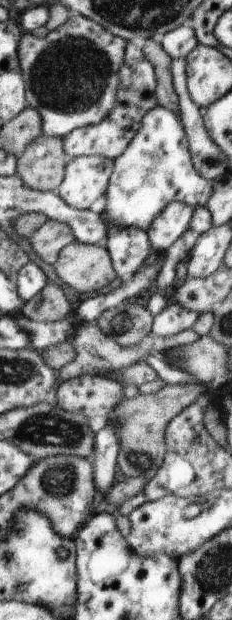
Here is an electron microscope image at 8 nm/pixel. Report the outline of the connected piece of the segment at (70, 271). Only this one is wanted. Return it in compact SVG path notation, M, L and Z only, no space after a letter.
M72 241L60 251L53 267L58 279L68 287L77 293L92 293L114 279L115 268L110 260L106 247Z

